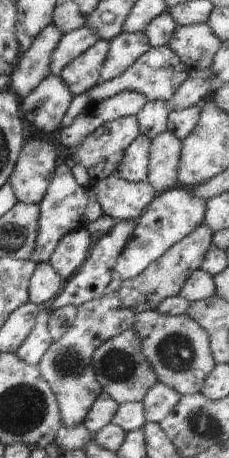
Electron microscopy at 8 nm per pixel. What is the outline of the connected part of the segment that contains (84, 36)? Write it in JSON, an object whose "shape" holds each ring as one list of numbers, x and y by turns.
{"shape":[[81,27,69,34,64,34,52,55,50,64,52,75,59,77,64,66,91,48,98,40,95,30,87,27]]}

